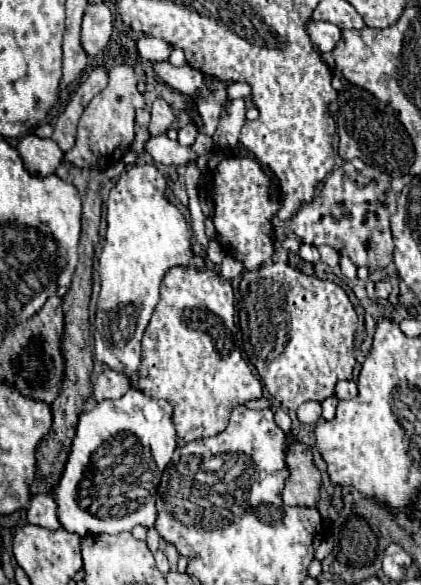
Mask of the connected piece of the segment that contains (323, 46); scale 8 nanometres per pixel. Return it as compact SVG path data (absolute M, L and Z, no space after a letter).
M314 21L314 23L308 25L308 35L312 37L312 41L314 41L314 45L320 53L330 53L338 45L338 41L342 37L342 31L334 23Z

